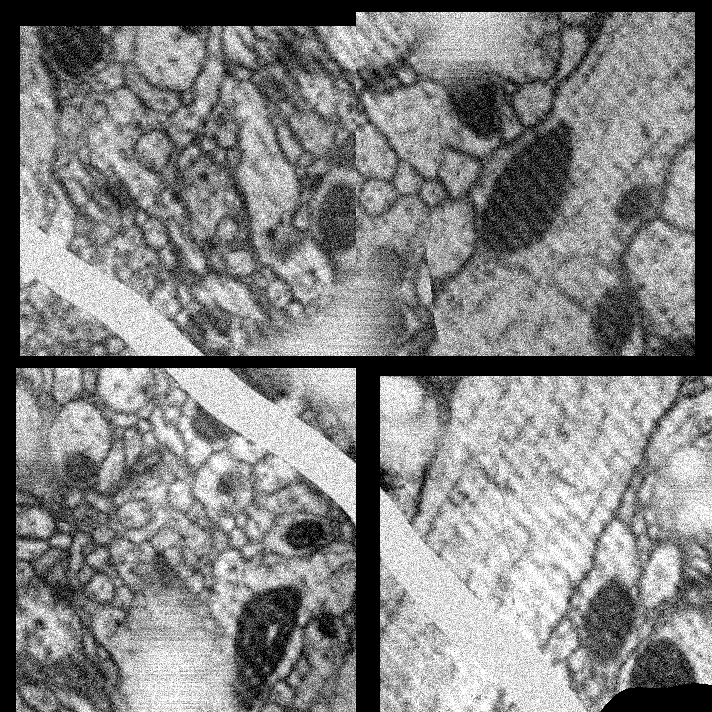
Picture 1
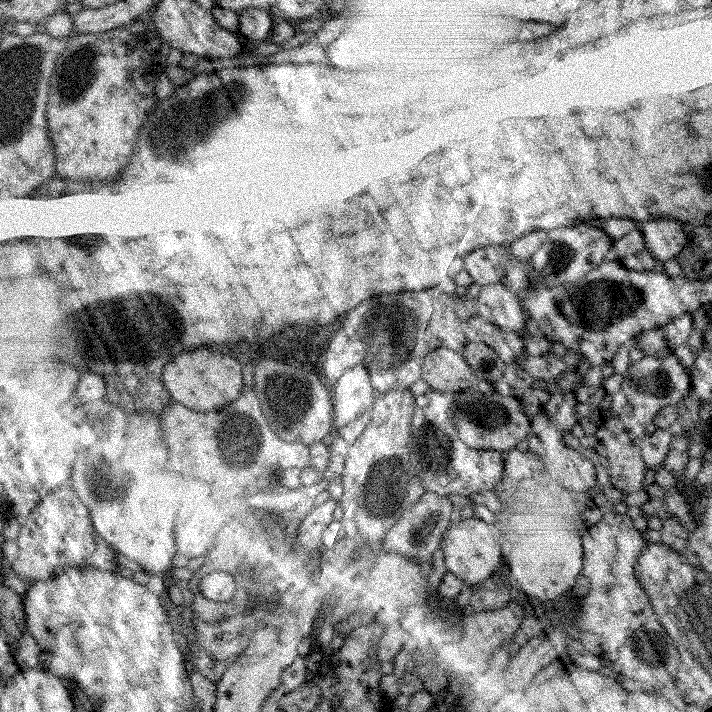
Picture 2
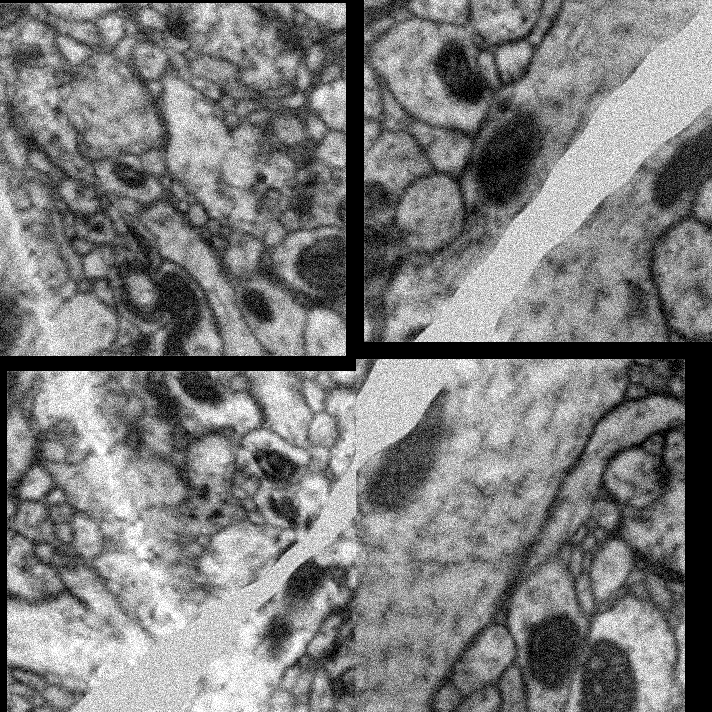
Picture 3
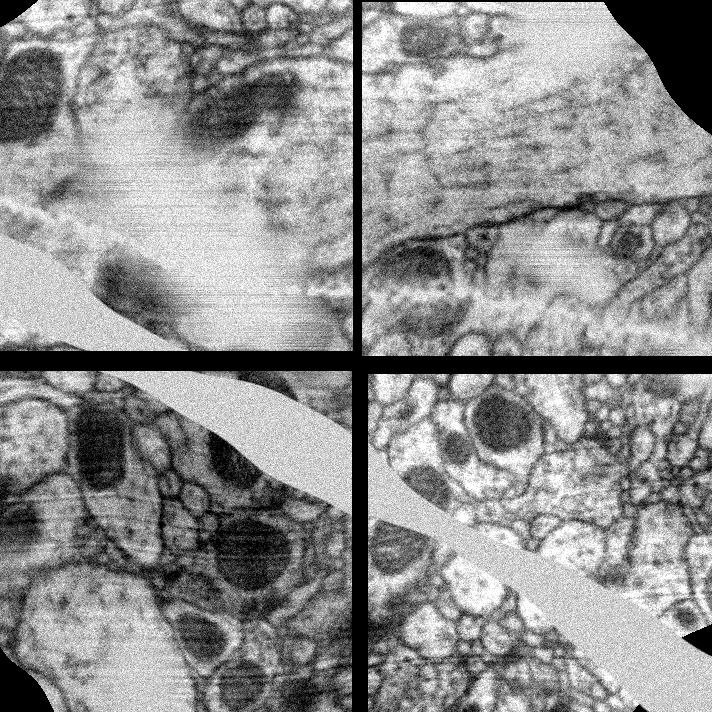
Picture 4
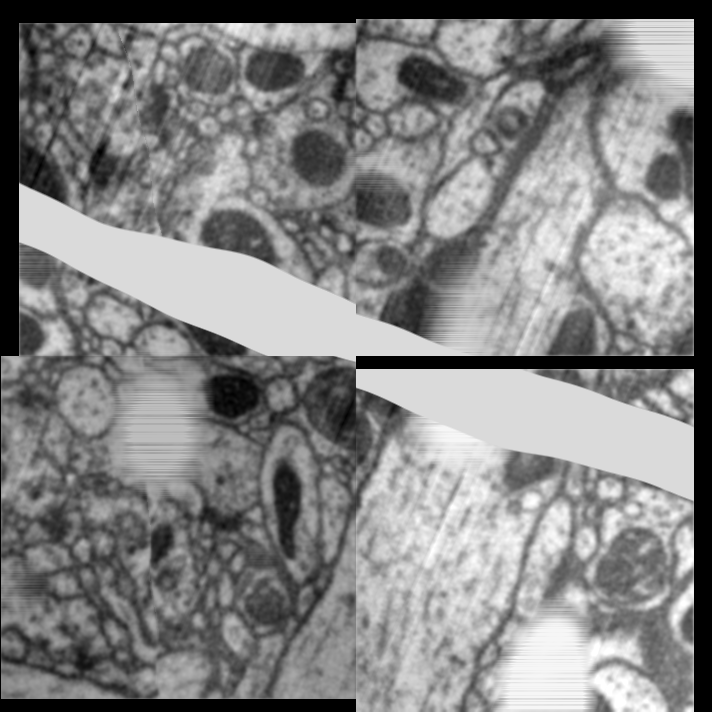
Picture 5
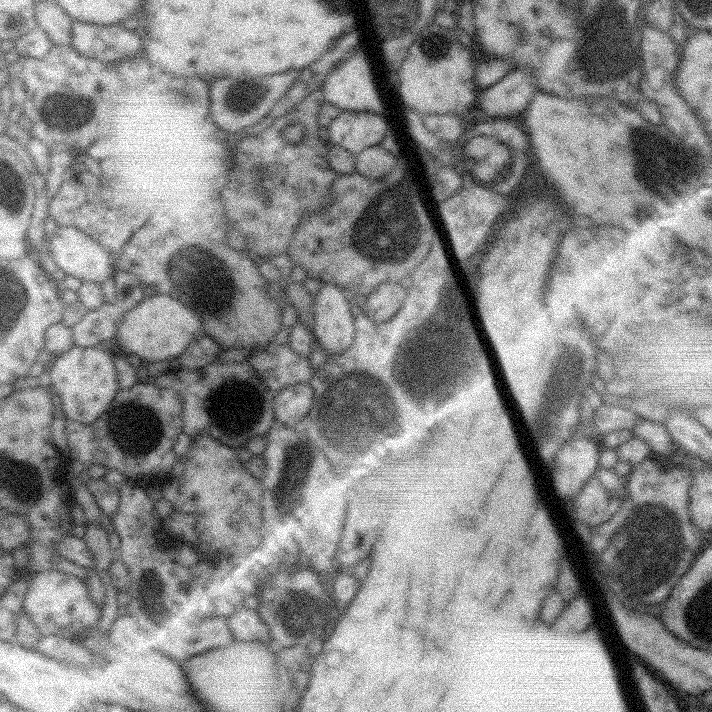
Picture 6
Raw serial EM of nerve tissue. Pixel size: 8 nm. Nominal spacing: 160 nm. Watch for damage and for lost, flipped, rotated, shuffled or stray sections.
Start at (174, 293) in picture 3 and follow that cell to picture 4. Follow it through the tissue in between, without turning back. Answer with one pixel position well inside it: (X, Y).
(480, 480)

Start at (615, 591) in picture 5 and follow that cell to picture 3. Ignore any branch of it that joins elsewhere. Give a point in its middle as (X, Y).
(674, 537)

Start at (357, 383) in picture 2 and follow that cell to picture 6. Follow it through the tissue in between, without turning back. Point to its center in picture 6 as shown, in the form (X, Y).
(332, 324)

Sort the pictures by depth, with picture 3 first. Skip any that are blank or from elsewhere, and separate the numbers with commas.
3, 1, 2, 4, 5, 6

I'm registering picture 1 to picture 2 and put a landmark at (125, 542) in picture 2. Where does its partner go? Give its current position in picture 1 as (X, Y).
(392, 87)

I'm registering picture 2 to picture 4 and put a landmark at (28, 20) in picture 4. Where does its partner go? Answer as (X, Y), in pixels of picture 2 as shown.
(5, 22)

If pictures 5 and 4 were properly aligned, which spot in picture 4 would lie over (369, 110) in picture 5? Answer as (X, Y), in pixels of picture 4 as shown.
(160, 503)

